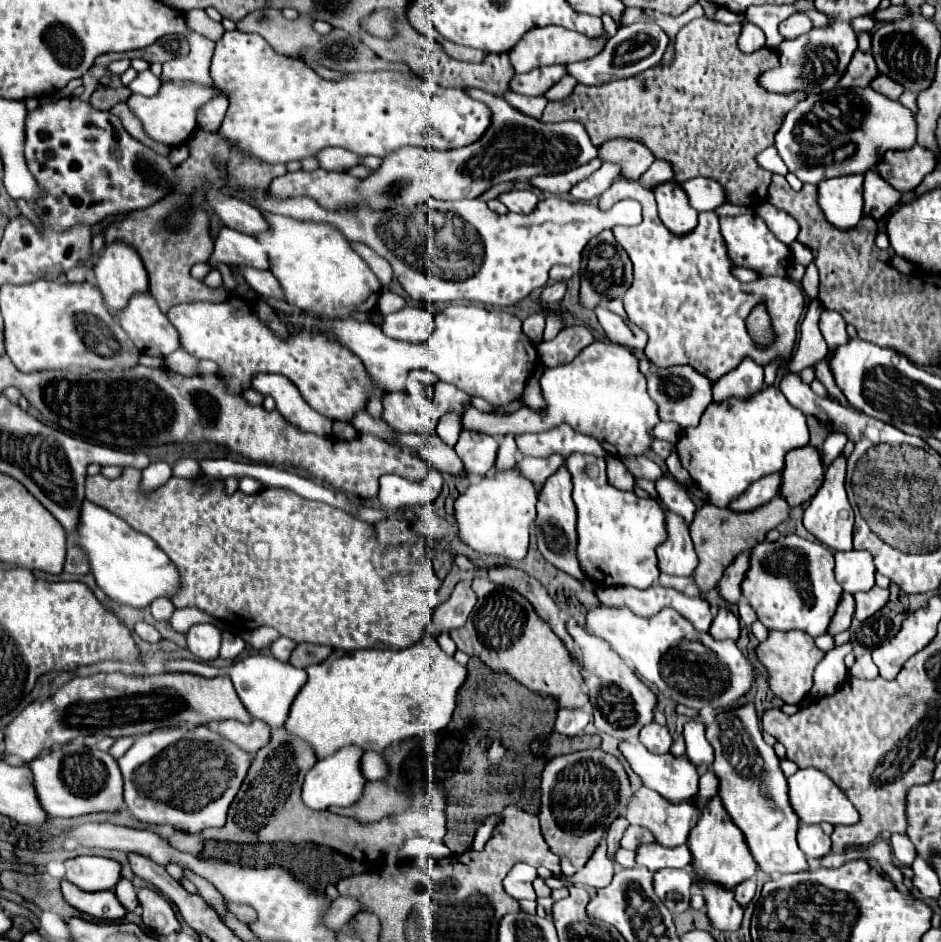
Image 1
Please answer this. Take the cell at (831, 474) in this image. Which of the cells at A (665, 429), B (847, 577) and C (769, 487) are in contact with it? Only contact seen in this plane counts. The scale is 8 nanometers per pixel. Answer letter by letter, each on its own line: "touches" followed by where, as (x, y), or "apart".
A: apart
B: touches (843, 551)
C: apart

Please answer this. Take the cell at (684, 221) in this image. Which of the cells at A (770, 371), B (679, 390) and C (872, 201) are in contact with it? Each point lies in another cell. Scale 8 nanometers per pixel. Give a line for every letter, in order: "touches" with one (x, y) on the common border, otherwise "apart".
A: apart
B: apart
C: apart

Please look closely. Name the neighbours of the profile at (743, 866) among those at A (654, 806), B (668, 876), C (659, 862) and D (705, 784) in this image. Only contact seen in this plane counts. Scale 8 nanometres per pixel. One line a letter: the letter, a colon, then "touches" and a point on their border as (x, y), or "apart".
A: touches (694, 826)
B: touches (691, 875)
C: touches (690, 854)
D: touches (709, 800)

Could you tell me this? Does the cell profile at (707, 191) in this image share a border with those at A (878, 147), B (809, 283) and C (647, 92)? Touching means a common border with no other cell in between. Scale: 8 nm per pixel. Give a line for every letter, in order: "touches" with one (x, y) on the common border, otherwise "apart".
A: apart
B: apart
C: touches (710, 178)

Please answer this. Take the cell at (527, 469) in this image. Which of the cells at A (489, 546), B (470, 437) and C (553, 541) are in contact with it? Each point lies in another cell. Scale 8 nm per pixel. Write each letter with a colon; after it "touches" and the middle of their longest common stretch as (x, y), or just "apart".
A: touches (525, 478)
B: apart
C: touches (551, 474)

